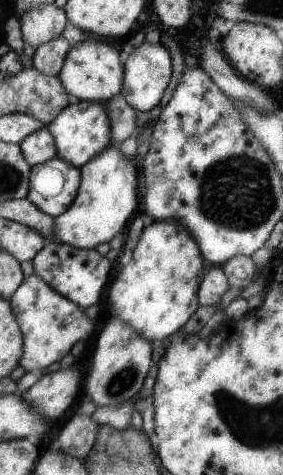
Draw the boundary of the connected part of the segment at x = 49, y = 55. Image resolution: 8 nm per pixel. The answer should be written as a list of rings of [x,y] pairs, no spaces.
[[[63,36],[52,37],[46,43],[36,47],[31,56],[32,66],[42,75],[56,77],[65,63],[69,49],[70,41],[67,41]]]

